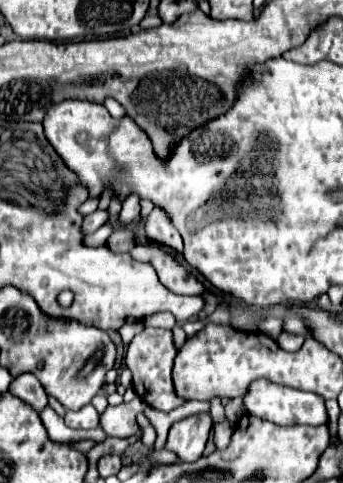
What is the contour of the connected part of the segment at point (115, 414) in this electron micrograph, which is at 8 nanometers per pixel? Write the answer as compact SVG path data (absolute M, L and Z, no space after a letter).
M135 397L131 403L121 403L117 407L107 407L105 413L101 415L101 429L109 437L117 439L129 439L133 433L137 433L139 425L135 421L135 415L145 409L145 403Z

